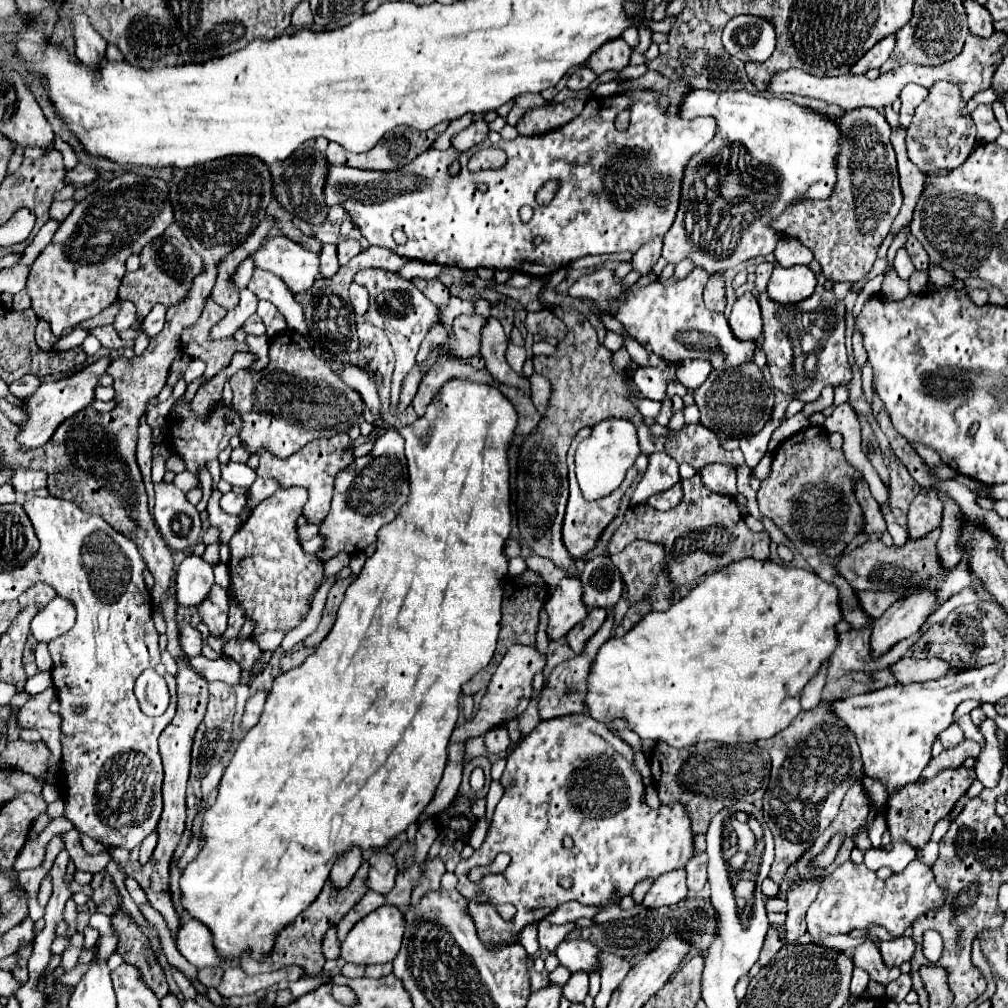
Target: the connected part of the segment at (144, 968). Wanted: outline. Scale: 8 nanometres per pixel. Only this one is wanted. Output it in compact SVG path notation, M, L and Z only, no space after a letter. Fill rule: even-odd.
M117 909L111 915L111 919L113 919L113 931L119 937L117 953L121 953L127 963L133 963L141 969L143 979L147 981L147 985L155 991L159 999L165 997L169 991L167 979L165 979L163 967L157 961L157 955L153 953L149 945L149 939L139 931L137 923L129 915L125 915L121 909Z

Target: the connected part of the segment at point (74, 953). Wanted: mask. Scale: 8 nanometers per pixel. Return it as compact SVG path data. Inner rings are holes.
M72 945L69 946L62 954L61 966L63 966L66 971L75 968L82 952L83 948L75 948Z

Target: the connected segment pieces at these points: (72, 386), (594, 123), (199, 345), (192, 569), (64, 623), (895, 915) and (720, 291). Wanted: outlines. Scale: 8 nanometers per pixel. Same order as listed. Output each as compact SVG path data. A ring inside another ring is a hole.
M103 357L103 359L91 363L89 367L77 371L75 375L71 375L67 379L61 379L61 381L55 381L55 383L43 383L37 389L37 393L27 399L27 403L29 403L29 407L27 407L29 421L21 427L21 433L17 437L19 443L23 447L29 447L29 449L45 445L51 439L53 431L61 425L61 421L73 417L75 413L79 413L85 407L89 407L93 403L93 397L95 397L95 387L99 385L99 379L107 371L109 365L111 365L111 359Z
M645 89L645 97L629 101L629 93L603 97L591 97L585 103L585 109L563 127L551 129L541 135L519 135L513 141L499 141L499 149L507 153L507 163L501 169L489 169L471 173L467 169L467 159L473 155L473 149L461 153L453 147L447 151L427 149L417 155L411 163L389 173L363 171L353 167L333 165L325 183L327 205L343 205L353 217L355 225L361 229L363 237L371 245L387 247L393 253L419 259L439 265L457 265L463 271L475 271L477 267L493 269L515 269L535 277L551 275L561 267L567 267L571 261L597 255L597 253L615 253L631 251L635 253L645 241L653 237L663 237L677 215L681 199L681 181L689 157L699 153L717 133L713 117L695 117L683 119L681 115L667 115L669 97ZM631 105L631 123L627 131L617 131L615 119L619 111ZM459 161L461 169L457 175L451 175L451 163ZM557 181L557 193L549 205L539 205L535 201L535 191L541 183ZM485 183L487 191L481 191L477 185ZM523 205L533 207L533 217L527 223L521 223L519 209ZM401 227L409 241L397 245L391 237L393 229ZM541 235L541 245L533 247L531 239Z
M207 299L203 315L199 321L191 327L187 327L181 333L181 347L185 353L191 357L199 357L207 363L205 369L205 381L209 381L213 375L217 375L225 365L229 365L231 357L235 351L247 351L245 343L237 343L233 337L221 339L221 341L211 341L209 331L211 327L225 317L225 309Z
M191 551L177 567L175 579L177 603L183 607L199 605L209 595L211 585L213 585L213 565L207 563L201 555L195 555Z
M55 597L31 621L31 633L37 641L51 641L67 633L75 623L75 611L69 601Z
M919 859L909 863L905 871L887 879L879 879L875 871L867 869L863 863L855 865L853 861L845 861L831 877L821 881L819 895L807 909L807 933L815 939L823 939L829 935L849 933L851 929L867 929L871 923L877 923L883 925L893 937L899 937L921 913L941 907L943 901L945 893L935 883L933 871Z
M711 275L707 285L705 285L705 307L717 313L723 313L725 309L725 285L719 275Z

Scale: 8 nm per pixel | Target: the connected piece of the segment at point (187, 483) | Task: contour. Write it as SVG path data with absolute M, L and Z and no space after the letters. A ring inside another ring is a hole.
M183 471L181 475L175 475L173 483L175 483L181 491L189 491L189 489L193 489L193 487L199 487L199 485L201 485L201 483L199 483L199 479L197 479L193 473L189 473L189 471Z

